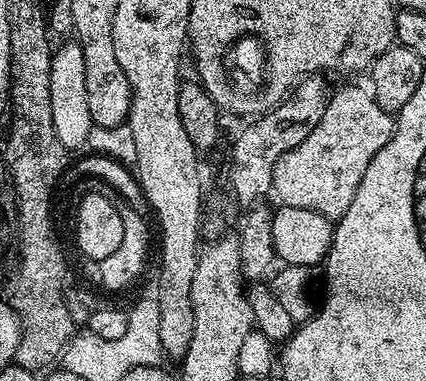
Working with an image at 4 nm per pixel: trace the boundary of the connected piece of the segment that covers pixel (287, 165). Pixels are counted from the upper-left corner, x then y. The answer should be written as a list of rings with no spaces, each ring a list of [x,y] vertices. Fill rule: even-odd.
[[[348,85],[337,93],[335,90],[315,131],[278,159],[272,180],[272,193],[277,202],[339,219],[350,207],[354,191],[358,191],[358,183],[362,183],[362,175],[370,167],[370,159],[392,138],[393,128],[393,114],[383,110],[367,88]]]

